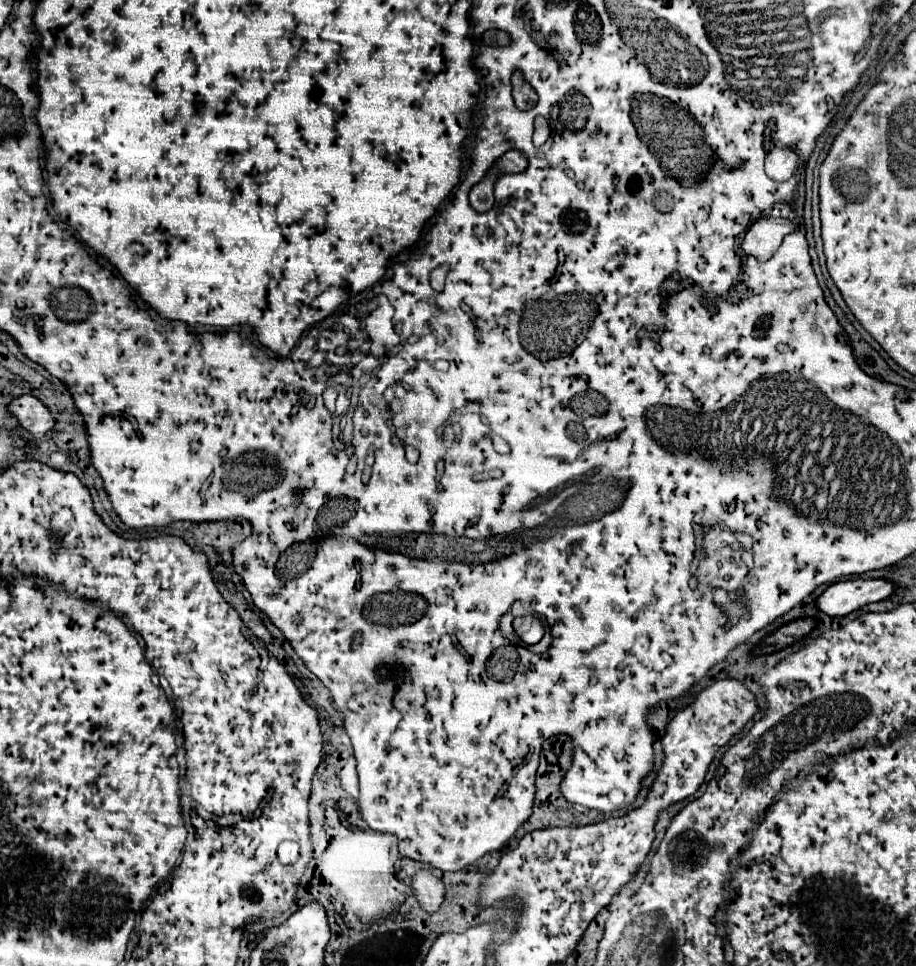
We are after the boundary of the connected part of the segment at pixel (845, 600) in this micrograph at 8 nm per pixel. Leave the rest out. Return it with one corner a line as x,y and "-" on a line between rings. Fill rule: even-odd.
886,578
842,580
832,584
818,598
818,608
828,616
846,616
870,602
886,600
894,590
896,584

